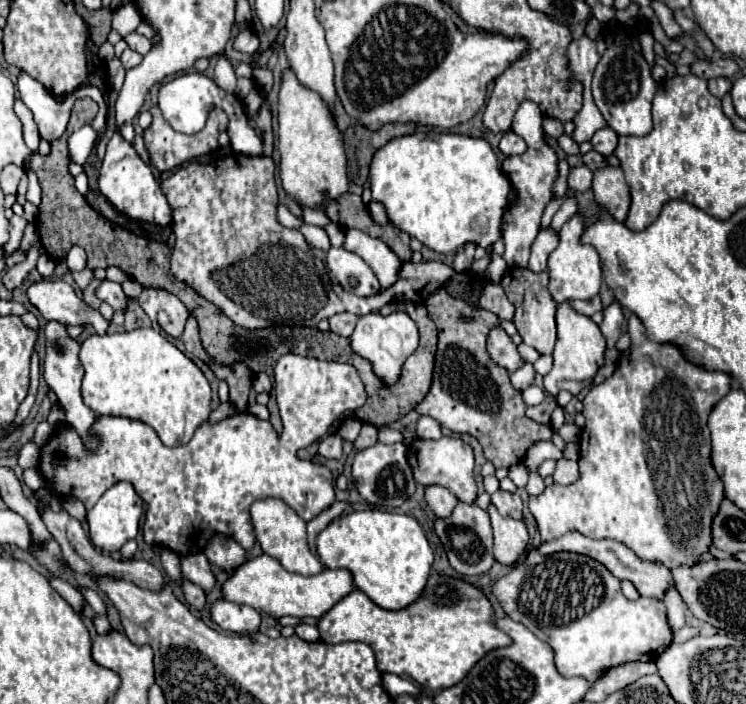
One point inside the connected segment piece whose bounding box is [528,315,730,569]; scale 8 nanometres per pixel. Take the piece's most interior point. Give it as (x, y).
(645, 468)

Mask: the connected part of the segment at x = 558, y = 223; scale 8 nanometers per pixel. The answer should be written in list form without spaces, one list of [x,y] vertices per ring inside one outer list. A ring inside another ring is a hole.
[[[564,199],[564,203],[560,205],[560,209],[556,211],[556,215],[554,215],[552,223],[550,223],[550,229],[558,231],[574,213],[576,213],[576,201],[574,199]]]

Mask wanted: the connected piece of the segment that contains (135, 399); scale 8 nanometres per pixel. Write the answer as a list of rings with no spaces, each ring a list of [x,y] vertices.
[[[152,327],[130,333],[90,335],[78,353],[84,367],[82,397],[98,415],[116,415],[150,425],[164,445],[186,445],[210,415],[210,385],[204,373]]]

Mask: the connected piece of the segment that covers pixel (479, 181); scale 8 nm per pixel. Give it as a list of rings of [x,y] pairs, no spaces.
[[[424,131],[396,137],[374,153],[370,165],[370,189],[372,199],[384,205],[386,215],[394,227],[418,239],[428,249],[448,255],[466,243],[488,247],[502,235],[500,225],[508,205],[506,195],[510,191],[510,181],[500,171],[496,155],[484,139]]]

